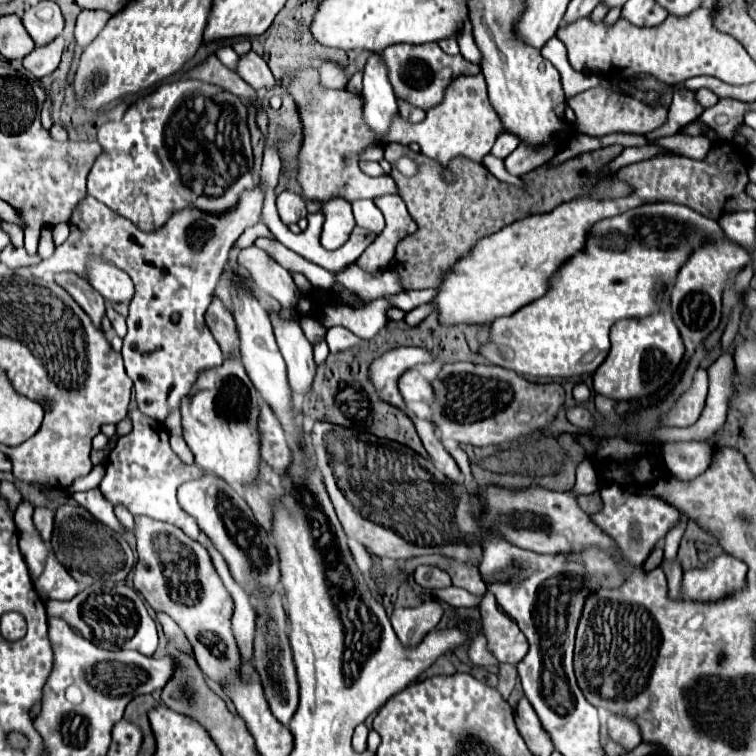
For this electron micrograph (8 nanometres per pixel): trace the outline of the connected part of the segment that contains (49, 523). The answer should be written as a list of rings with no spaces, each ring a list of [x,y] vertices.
[[[35,507],[35,515],[33,515],[35,527],[41,533],[41,537],[45,539],[45,543],[49,545],[51,539],[51,531],[53,531],[53,511],[49,507]]]

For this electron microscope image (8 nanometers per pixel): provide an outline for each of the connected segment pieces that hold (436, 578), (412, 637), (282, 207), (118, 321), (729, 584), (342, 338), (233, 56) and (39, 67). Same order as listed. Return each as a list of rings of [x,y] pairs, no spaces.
[[[427,565],[417,567],[417,571],[413,573],[413,579],[415,579],[417,585],[427,587],[427,589],[449,587],[451,585],[451,577],[445,571],[437,569],[437,567],[427,567]]]
[[[431,597],[415,608],[397,608],[390,618],[403,647],[415,647],[439,623],[443,609],[437,598]]]
[[[281,193],[277,197],[277,211],[279,211],[279,217],[285,225],[293,225],[297,223],[299,219],[307,217],[307,209],[305,209],[305,201],[301,195],[297,193]]]
[[[107,307],[107,317],[111,319],[115,333],[119,337],[123,338],[127,333],[126,318],[119,315],[119,313],[115,313],[115,311],[113,311],[113,307]]]
[[[723,553],[711,567],[693,569],[683,575],[681,599],[713,603],[721,601],[727,595],[745,589],[747,585],[747,565],[739,559]]]
[[[329,327],[327,333],[325,333],[325,339],[329,343],[329,351],[331,353],[345,351],[345,349],[351,349],[351,347],[355,347],[355,345],[361,343],[361,339],[357,335],[353,335],[345,327]]]
[[[223,45],[223,47],[219,47],[217,49],[217,57],[223,61],[223,65],[227,65],[227,67],[233,67],[233,71],[235,71],[235,65],[237,65],[237,59],[239,59],[239,55],[229,47],[229,45]]]
[[[57,37],[55,41],[43,45],[43,47],[35,47],[25,59],[23,59],[23,67],[27,71],[31,71],[37,79],[53,73],[59,65],[61,59],[61,51],[63,51],[63,37]]]

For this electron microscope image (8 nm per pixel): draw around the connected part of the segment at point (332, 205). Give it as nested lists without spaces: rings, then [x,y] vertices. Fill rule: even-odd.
[[[331,199],[321,207],[321,211],[325,217],[321,245],[329,251],[339,249],[341,245],[345,245],[345,241],[349,239],[349,235],[355,227],[351,203],[345,199]]]

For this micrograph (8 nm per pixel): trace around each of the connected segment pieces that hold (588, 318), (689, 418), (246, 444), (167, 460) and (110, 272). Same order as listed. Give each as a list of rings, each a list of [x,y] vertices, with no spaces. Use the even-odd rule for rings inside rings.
[[[653,203],[653,205],[643,205],[643,207],[635,207],[631,211],[625,211],[623,215],[617,215],[617,217],[611,217],[611,219],[601,219],[597,221],[589,231],[587,231],[587,237],[585,237],[585,247],[583,251],[575,253],[573,257],[569,257],[561,267],[559,271],[555,271],[551,275],[551,281],[549,281],[549,289],[543,297],[535,299],[533,303],[521,307],[519,311],[515,311],[513,315],[505,317],[505,319],[497,319],[491,323],[491,329],[489,329],[489,341],[479,347],[479,355],[484,357],[487,363],[498,365],[499,367],[505,367],[519,373],[519,375],[533,375],[533,377],[571,377],[571,375],[581,375],[581,373],[593,373],[603,361],[605,361],[605,355],[609,353],[609,329],[615,321],[619,319],[627,319],[627,317],[647,317],[651,315],[653,311],[657,311],[657,299],[655,299],[655,287],[657,283],[667,283],[669,287],[673,287],[675,283],[675,275],[679,273],[679,267],[687,261],[687,257],[703,243],[703,241],[709,241],[709,239],[725,239],[719,223],[715,219],[709,219],[697,211],[693,211],[691,207],[685,207],[685,205],[677,205],[677,203]]]
[[[699,367],[693,375],[691,387],[675,401],[669,413],[659,417],[665,427],[689,427],[697,421],[708,393],[709,377],[706,369]]]
[[[225,355],[219,367],[199,373],[191,391],[181,399],[179,411],[183,439],[203,471],[219,475],[233,487],[243,487],[257,479],[257,467],[261,461],[261,441],[257,433],[259,403],[261,395],[255,391],[237,355]]]
[[[139,409],[129,411],[131,419],[131,433],[119,437],[115,449],[109,453],[109,461],[105,465],[105,475],[101,479],[101,493],[113,505],[125,505],[133,515],[147,515],[157,521],[171,523],[179,527],[191,539],[199,539],[199,527],[191,515],[187,515],[177,501],[177,487],[183,481],[197,479],[203,471],[197,465],[183,463],[173,449],[169,447],[169,433],[165,425],[153,421],[151,417],[143,415]]]
[[[89,259],[87,261],[87,279],[93,289],[97,289],[105,301],[131,301],[133,299],[133,283],[119,267],[101,261],[101,259]]]

